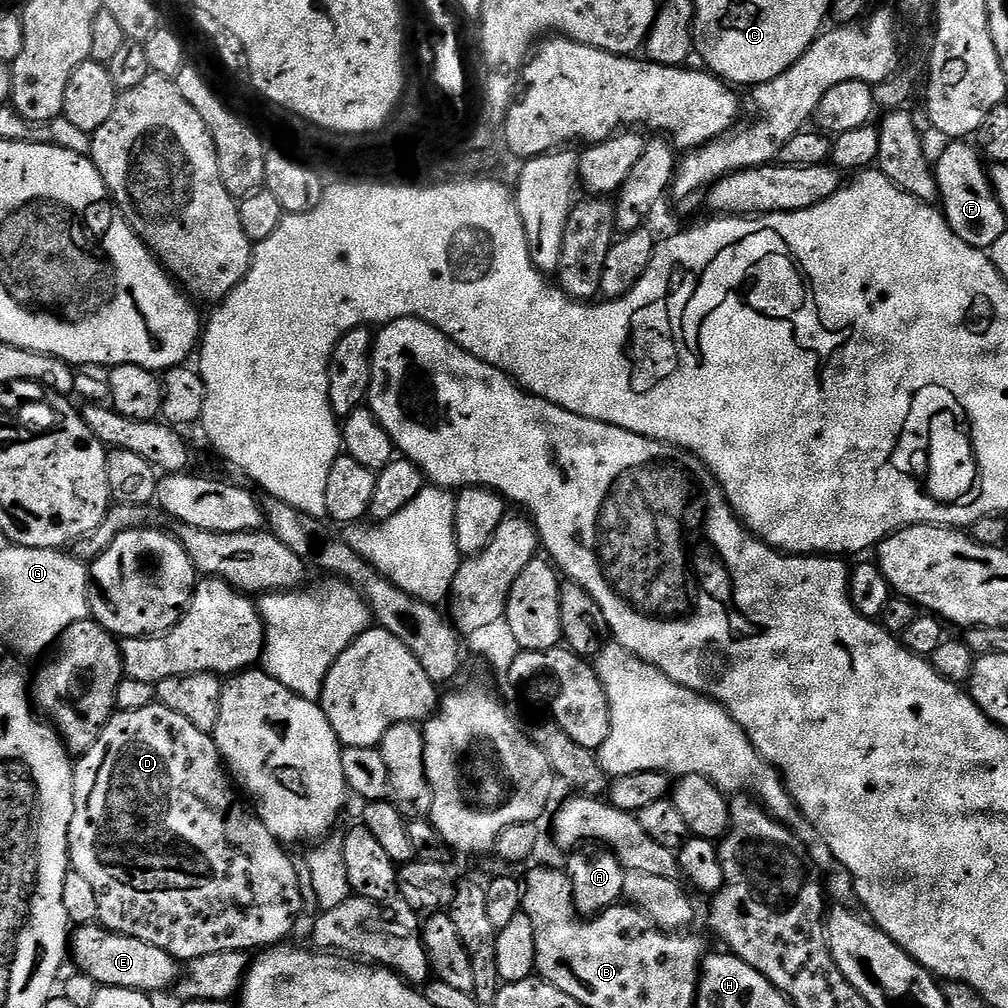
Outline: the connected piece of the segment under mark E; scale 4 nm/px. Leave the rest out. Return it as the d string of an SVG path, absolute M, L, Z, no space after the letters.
M99 923L77 927L70 936L70 956L76 967L94 978L97 986L106 988L129 988L135 992L157 994L175 989L182 976L181 961L174 959L166 950L150 946L138 938L123 936L101 926Z

